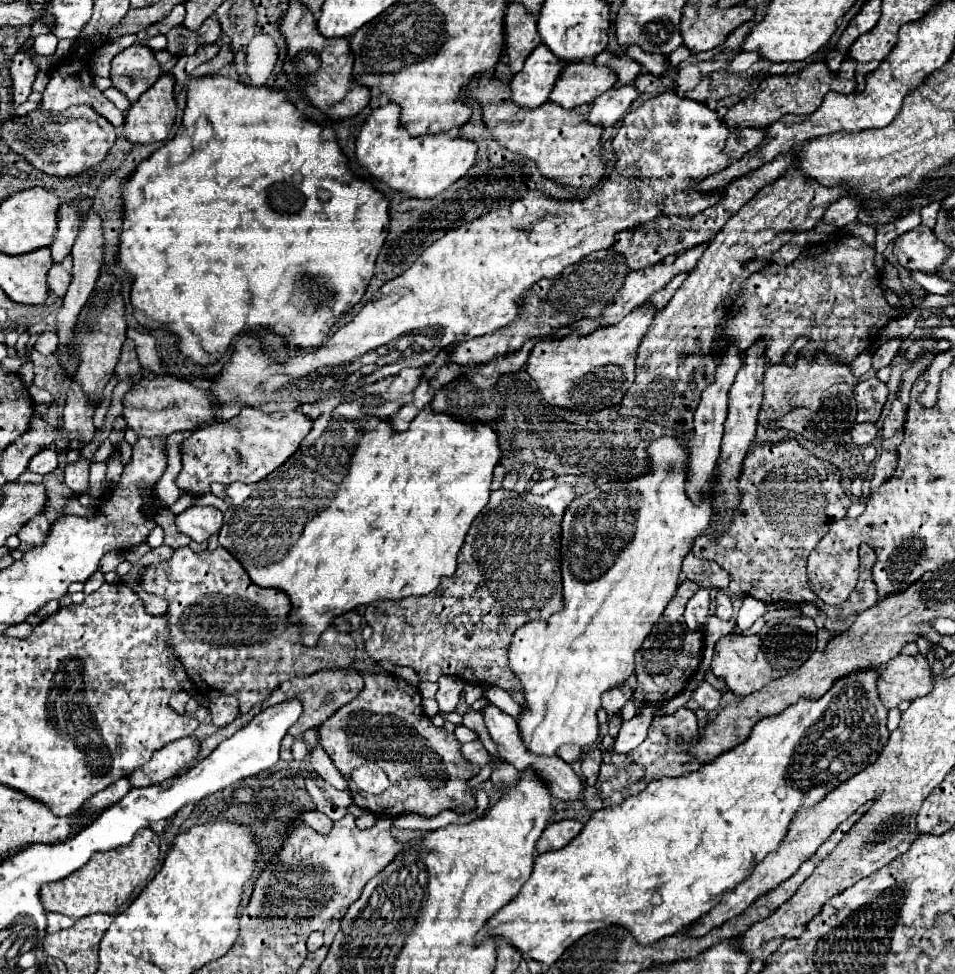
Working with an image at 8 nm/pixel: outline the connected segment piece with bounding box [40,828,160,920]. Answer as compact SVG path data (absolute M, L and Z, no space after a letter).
M150 828L140 830L134 842L130 842L130 846L120 846L118 850L94 854L94 858L90 858L90 862L86 862L82 870L76 870L64 880L42 886L40 896L42 896L44 908L48 912L66 914L74 920L88 914L96 914L96 912L114 914L130 898L134 888L148 880L150 872L158 862L158 854L160 854L160 836Z

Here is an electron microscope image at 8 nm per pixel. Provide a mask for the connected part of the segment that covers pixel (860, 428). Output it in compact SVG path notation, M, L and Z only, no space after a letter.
M854 424L854 428L850 430L850 436L852 436L852 442L858 444L858 446L866 446L870 442L874 442L878 434L878 428L876 424Z

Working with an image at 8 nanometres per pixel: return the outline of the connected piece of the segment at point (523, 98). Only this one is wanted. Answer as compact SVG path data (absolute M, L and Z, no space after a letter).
M540 44L524 62L524 68L512 76L512 100L520 108L534 110L548 100L548 94L558 78L562 60L554 58L544 44Z

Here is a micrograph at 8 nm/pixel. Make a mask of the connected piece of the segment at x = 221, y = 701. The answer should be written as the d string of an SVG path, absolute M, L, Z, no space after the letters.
M220 694L218 698L210 700L208 710L210 710L212 722L216 726L226 726L226 724L230 724L238 716L238 700L234 696Z

